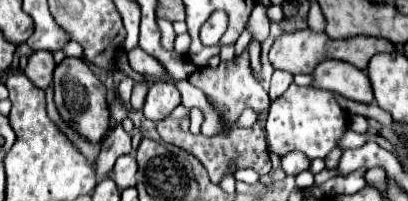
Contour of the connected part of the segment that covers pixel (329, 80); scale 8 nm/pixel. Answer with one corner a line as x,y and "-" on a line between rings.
325,60
323,64
317,64
313,76
313,88
319,90
331,90
335,94
341,94
355,102
373,102
373,90
369,84
369,78
363,70
341,62
341,60

